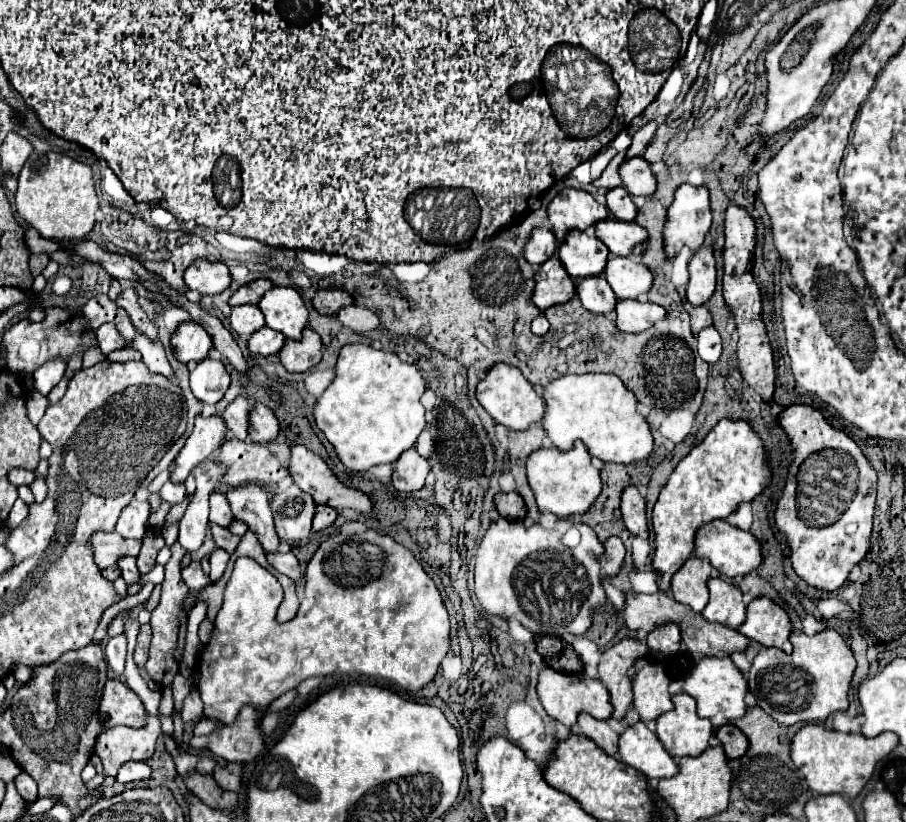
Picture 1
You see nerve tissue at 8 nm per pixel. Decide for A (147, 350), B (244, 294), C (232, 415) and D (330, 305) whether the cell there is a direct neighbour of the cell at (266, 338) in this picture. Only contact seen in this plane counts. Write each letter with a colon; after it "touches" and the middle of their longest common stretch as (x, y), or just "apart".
A: apart
B: apart
C: apart
D: apart

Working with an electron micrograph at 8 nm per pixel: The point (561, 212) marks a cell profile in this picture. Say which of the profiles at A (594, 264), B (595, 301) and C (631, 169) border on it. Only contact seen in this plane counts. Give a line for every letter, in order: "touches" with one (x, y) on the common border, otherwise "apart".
A: touches (574, 231)
B: apart
C: apart

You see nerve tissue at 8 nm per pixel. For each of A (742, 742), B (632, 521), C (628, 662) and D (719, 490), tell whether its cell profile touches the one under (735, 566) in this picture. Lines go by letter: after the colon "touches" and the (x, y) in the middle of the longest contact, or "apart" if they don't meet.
A: apart
B: apart
C: apart
D: touches (700, 529)

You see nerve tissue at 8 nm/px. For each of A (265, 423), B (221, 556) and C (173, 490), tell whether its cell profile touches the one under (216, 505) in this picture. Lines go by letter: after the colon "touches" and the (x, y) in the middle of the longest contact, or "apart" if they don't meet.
A: apart
B: apart
C: apart

